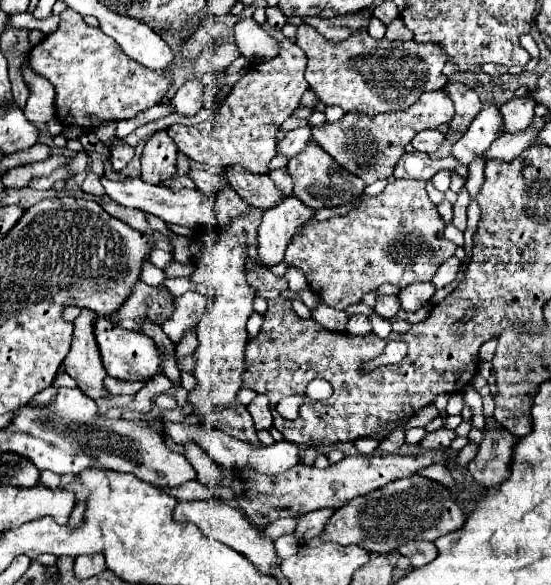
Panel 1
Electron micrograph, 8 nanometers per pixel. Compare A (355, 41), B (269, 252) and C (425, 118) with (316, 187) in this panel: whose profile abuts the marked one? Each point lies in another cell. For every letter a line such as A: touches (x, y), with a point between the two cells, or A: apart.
A: apart
B: touches (303, 203)
C: touches (338, 163)

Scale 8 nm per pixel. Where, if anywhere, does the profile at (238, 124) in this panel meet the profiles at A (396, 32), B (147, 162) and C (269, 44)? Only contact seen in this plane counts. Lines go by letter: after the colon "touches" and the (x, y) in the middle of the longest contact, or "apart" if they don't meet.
A: apart
B: touches (172, 140)
C: touches (272, 58)

